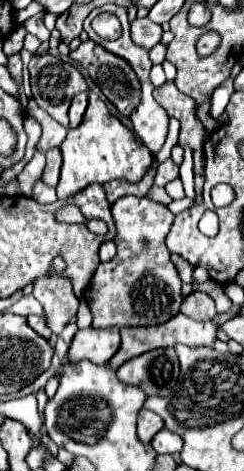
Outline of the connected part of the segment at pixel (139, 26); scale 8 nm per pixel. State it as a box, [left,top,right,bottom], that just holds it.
[130,17,162,49]

